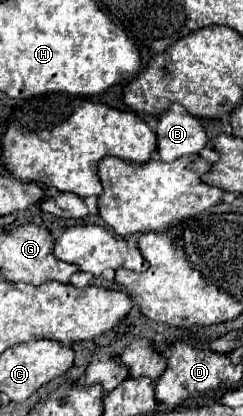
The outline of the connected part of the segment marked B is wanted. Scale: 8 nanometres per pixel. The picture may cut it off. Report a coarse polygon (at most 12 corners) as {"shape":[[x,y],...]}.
{"shape":[[177,103],[157,119],[165,163],[209,143],[201,121]]}

